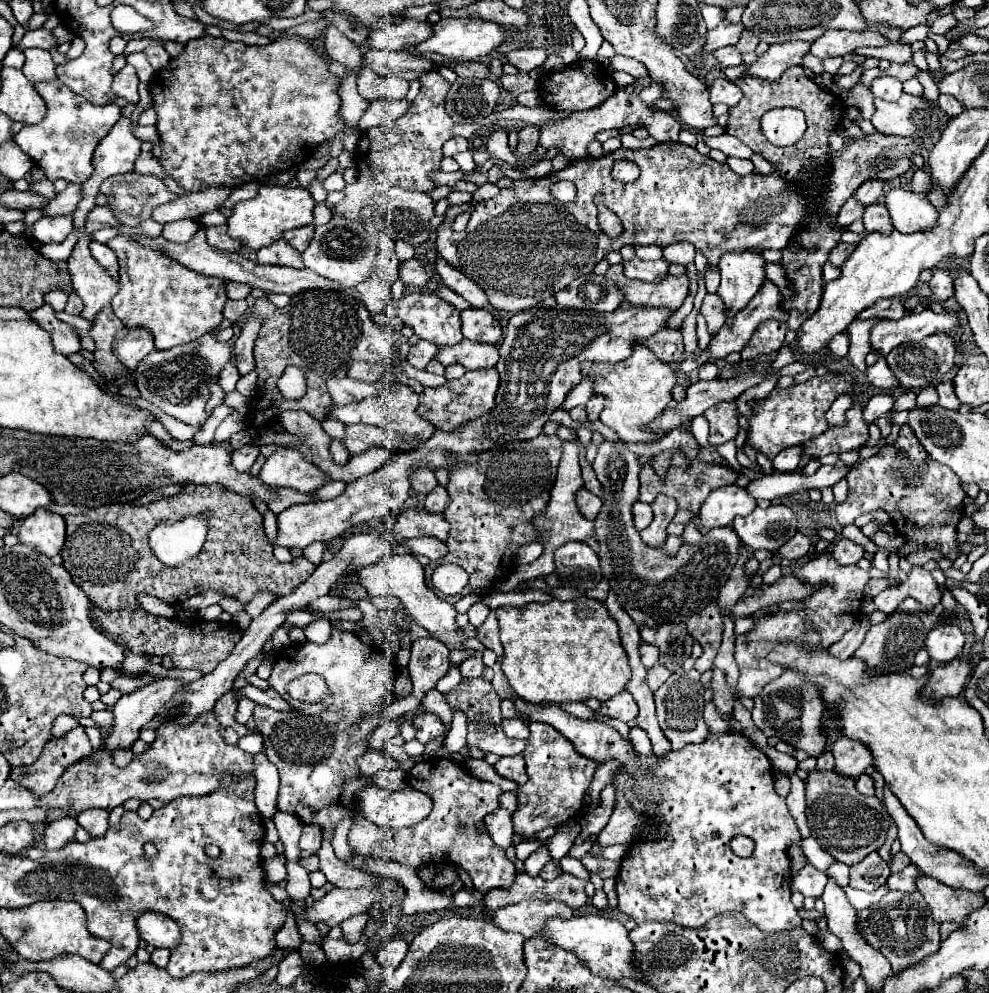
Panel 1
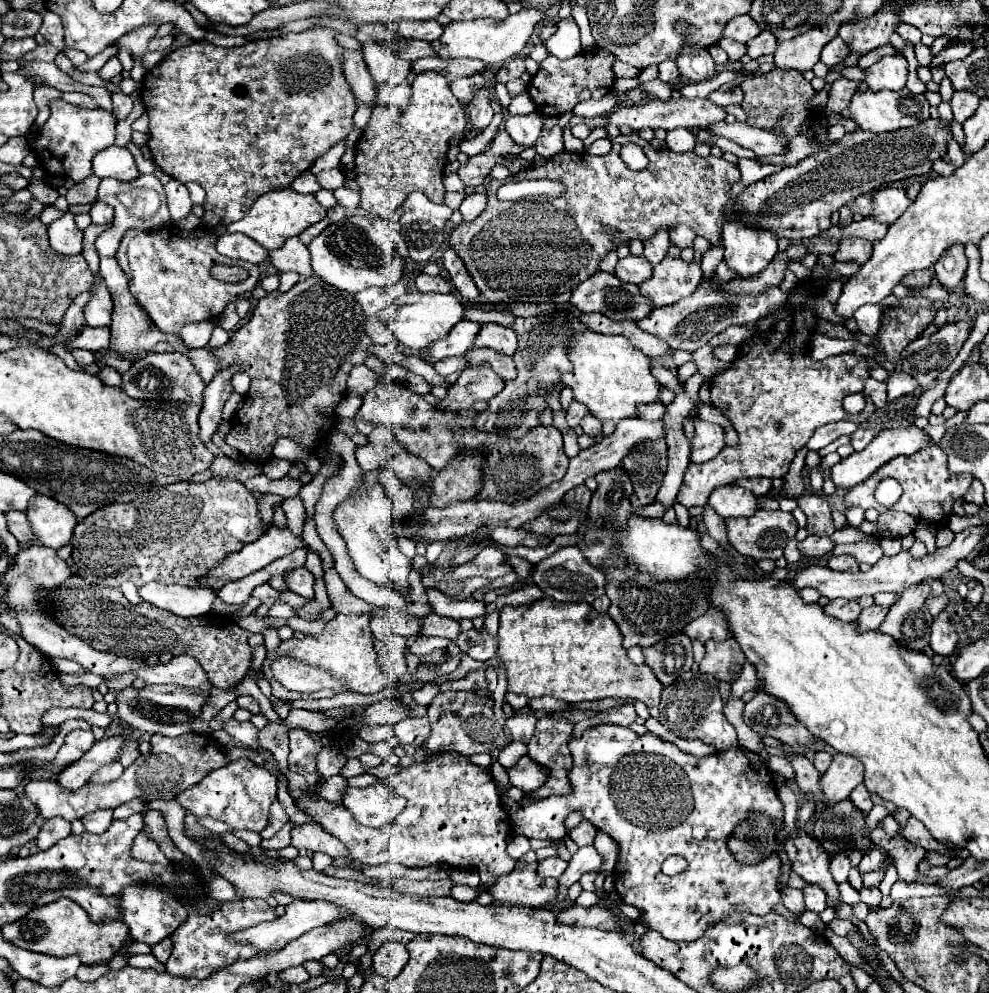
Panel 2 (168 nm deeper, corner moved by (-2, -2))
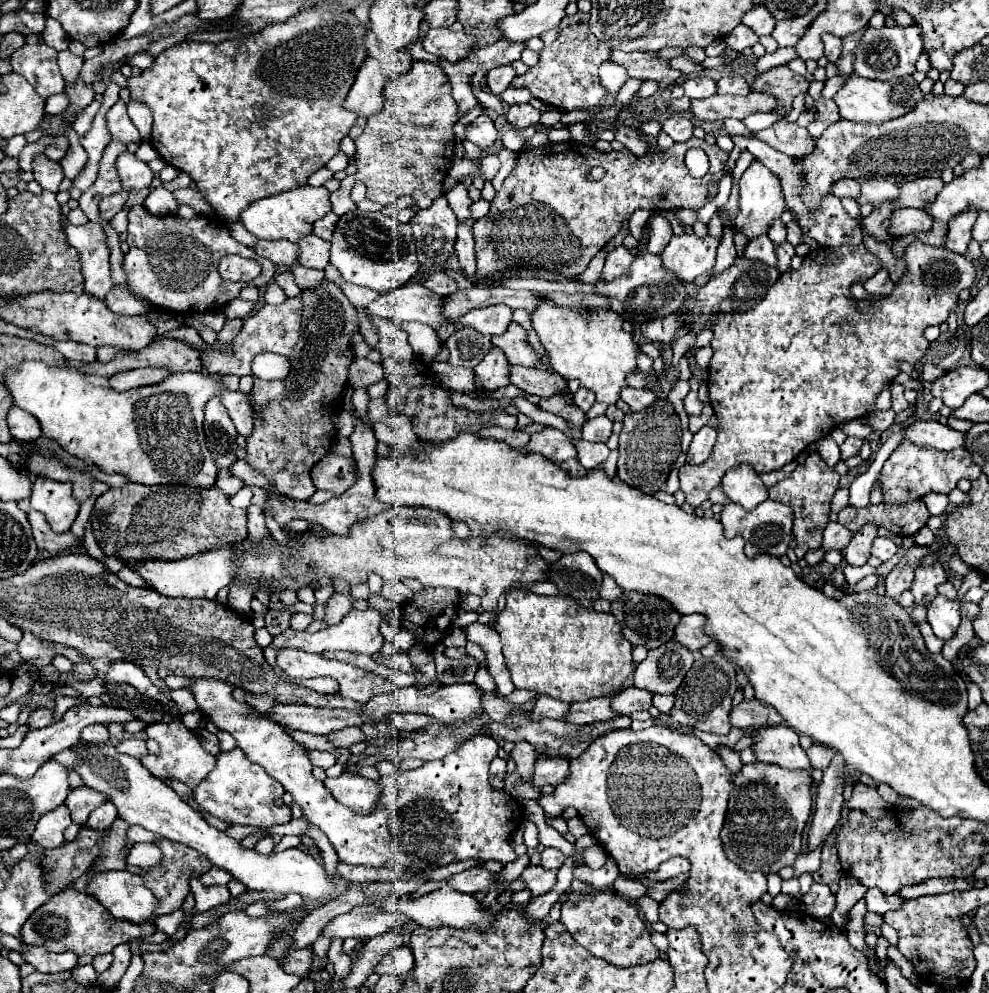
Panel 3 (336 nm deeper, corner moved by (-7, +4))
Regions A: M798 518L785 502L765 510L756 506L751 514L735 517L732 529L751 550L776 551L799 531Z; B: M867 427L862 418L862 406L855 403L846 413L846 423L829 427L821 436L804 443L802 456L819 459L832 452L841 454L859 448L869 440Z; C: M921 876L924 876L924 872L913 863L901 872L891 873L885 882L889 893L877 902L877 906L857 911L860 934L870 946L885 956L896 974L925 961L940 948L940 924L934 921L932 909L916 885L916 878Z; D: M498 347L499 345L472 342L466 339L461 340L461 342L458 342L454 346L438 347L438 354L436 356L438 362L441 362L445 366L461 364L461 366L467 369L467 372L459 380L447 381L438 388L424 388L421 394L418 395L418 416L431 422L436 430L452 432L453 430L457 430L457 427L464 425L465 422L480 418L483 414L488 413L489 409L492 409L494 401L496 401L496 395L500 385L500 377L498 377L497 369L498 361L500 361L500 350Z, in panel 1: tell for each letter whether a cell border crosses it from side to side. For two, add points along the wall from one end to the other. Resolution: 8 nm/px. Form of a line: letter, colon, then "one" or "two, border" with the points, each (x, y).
A: one
B: one
C: two, border (889, 891), (903, 891), (917, 891)
D: two, border (496, 368), (481, 369), (467, 371)

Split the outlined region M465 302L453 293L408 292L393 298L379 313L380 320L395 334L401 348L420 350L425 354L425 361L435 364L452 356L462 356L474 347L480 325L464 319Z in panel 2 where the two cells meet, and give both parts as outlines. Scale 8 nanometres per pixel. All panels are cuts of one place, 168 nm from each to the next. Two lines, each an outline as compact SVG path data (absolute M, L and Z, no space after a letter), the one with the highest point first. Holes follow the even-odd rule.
M408 292L403 296L393 298L379 313L380 320L395 334L401 348L411 350L426 348L430 343L448 337L448 333L464 319L465 302L453 293L422 293Z
M463 319L452 328L448 337L428 344L426 348L422 348L420 351L425 354L424 360L429 364L435 364L439 360L452 356L462 356L474 347L477 332L480 332L480 325L477 322Z

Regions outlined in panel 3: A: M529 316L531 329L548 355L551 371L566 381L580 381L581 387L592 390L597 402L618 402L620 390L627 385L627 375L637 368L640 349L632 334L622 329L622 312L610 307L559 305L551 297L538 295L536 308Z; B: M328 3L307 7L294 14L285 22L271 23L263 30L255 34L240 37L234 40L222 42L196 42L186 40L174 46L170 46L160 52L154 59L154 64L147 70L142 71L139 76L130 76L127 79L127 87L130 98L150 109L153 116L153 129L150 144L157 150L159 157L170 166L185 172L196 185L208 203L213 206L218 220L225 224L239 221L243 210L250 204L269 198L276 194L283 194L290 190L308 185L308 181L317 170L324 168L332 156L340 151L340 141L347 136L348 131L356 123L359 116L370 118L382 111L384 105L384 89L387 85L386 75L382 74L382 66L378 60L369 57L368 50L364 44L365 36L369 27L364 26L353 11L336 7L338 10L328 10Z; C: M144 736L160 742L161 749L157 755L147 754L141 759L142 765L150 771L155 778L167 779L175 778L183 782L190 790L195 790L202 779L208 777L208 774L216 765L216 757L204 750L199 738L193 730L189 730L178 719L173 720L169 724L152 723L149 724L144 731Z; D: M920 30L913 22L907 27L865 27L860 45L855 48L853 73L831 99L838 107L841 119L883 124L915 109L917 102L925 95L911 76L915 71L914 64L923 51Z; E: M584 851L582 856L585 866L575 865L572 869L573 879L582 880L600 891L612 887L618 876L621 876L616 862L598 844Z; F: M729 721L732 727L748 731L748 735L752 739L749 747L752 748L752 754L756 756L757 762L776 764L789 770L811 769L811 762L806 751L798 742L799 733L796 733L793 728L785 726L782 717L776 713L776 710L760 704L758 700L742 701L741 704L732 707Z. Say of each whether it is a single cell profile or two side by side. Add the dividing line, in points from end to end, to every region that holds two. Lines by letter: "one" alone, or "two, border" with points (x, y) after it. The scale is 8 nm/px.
A: one
B: two, border (369, 57), (359, 67), (353, 84), (342, 102), (346, 109), (353, 111), (358, 116)
C: one
D: two, border (853, 73), (882, 80), (907, 74), (910, 75)
E: two, border (608, 857), (597, 869), (585, 865)
F: two, border (782, 723), (751, 728), (748, 731)

